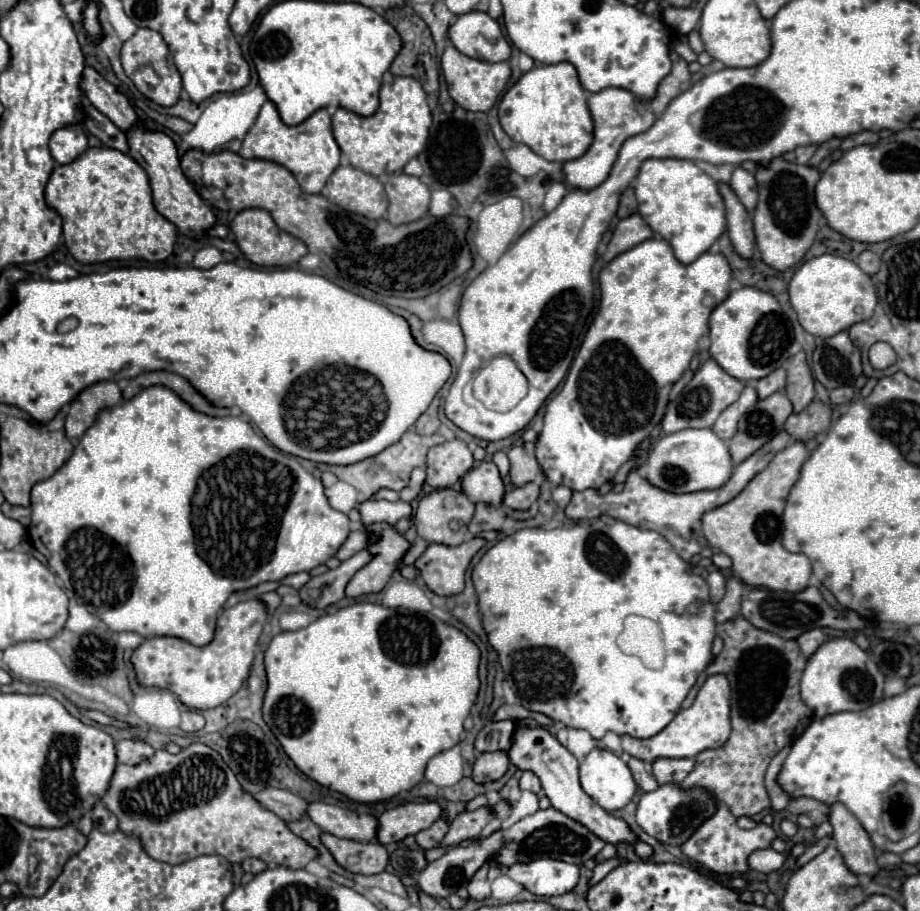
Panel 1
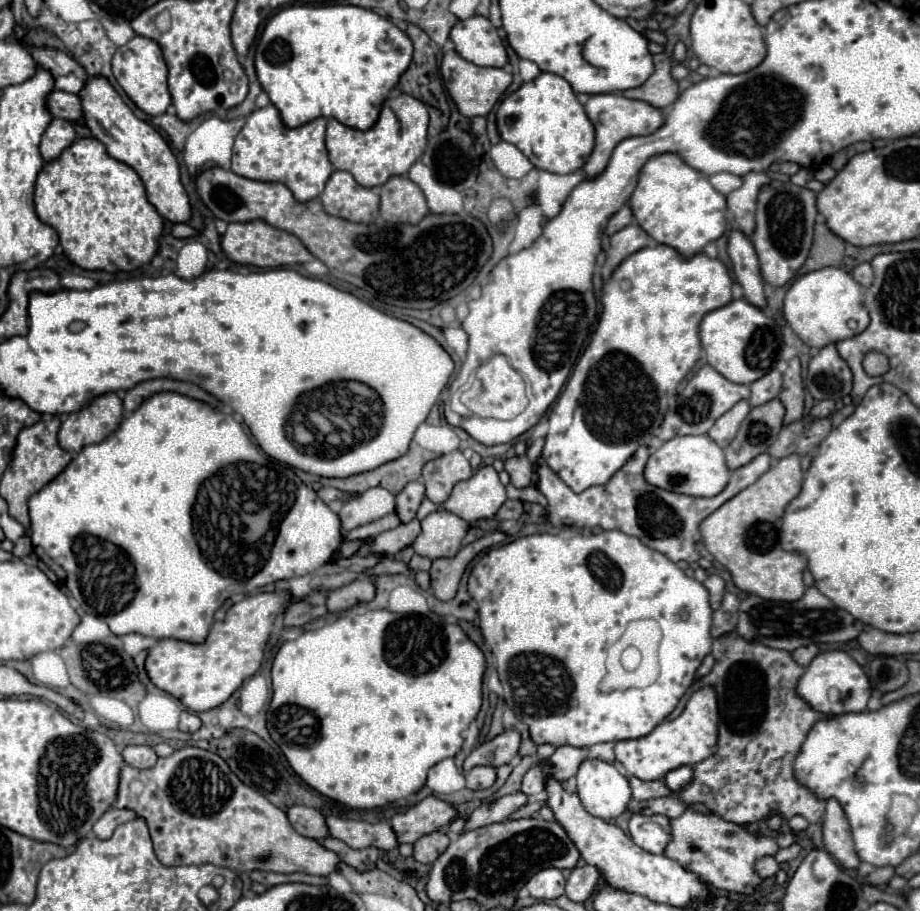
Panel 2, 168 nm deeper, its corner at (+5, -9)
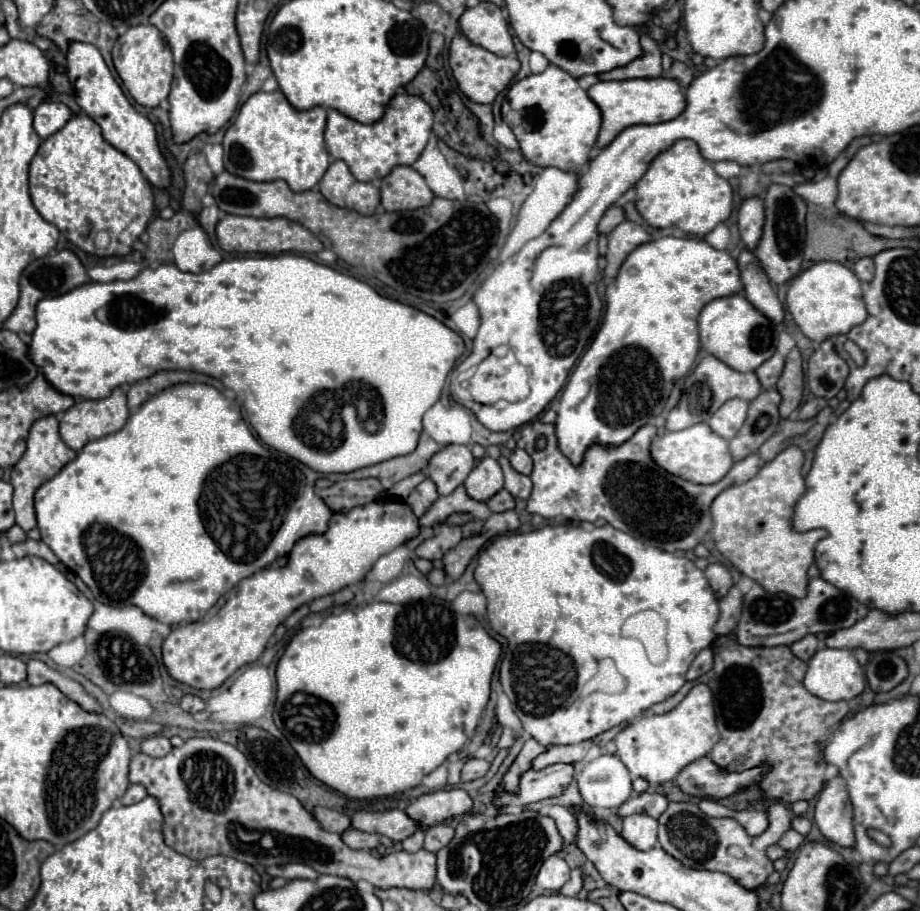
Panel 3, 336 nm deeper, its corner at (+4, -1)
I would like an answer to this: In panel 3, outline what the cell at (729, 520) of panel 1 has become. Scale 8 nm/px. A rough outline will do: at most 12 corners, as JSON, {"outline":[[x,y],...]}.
{"outline":[[790,445],[710,507],[716,549],[766,591],[804,597],[804,453]]}

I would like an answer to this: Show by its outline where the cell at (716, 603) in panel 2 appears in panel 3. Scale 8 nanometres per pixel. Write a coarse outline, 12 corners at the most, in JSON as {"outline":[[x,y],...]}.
{"outline":[[708,565],[704,575],[718,599],[732,587],[724,565]]}

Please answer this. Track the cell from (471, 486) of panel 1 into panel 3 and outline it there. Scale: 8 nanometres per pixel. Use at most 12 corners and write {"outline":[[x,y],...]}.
{"outline":[[480,459],[464,487],[486,503],[504,489],[498,461]]}

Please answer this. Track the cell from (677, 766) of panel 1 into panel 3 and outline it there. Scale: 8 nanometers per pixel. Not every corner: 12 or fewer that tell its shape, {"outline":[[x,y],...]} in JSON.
{"outline":[[708,757],[686,765],[676,785],[698,797],[728,797],[756,785],[764,767],[720,771]]}

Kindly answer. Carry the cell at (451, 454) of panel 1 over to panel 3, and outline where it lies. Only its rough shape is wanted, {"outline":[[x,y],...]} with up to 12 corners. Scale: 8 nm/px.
{"outline":[[448,445],[432,455],[428,477],[450,495],[474,467],[468,445]]}

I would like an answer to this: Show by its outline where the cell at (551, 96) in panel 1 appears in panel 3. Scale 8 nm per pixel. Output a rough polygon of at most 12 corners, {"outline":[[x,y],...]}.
{"outline":[[556,65],[516,81],[502,121],[540,167],[582,173],[600,109]]}

